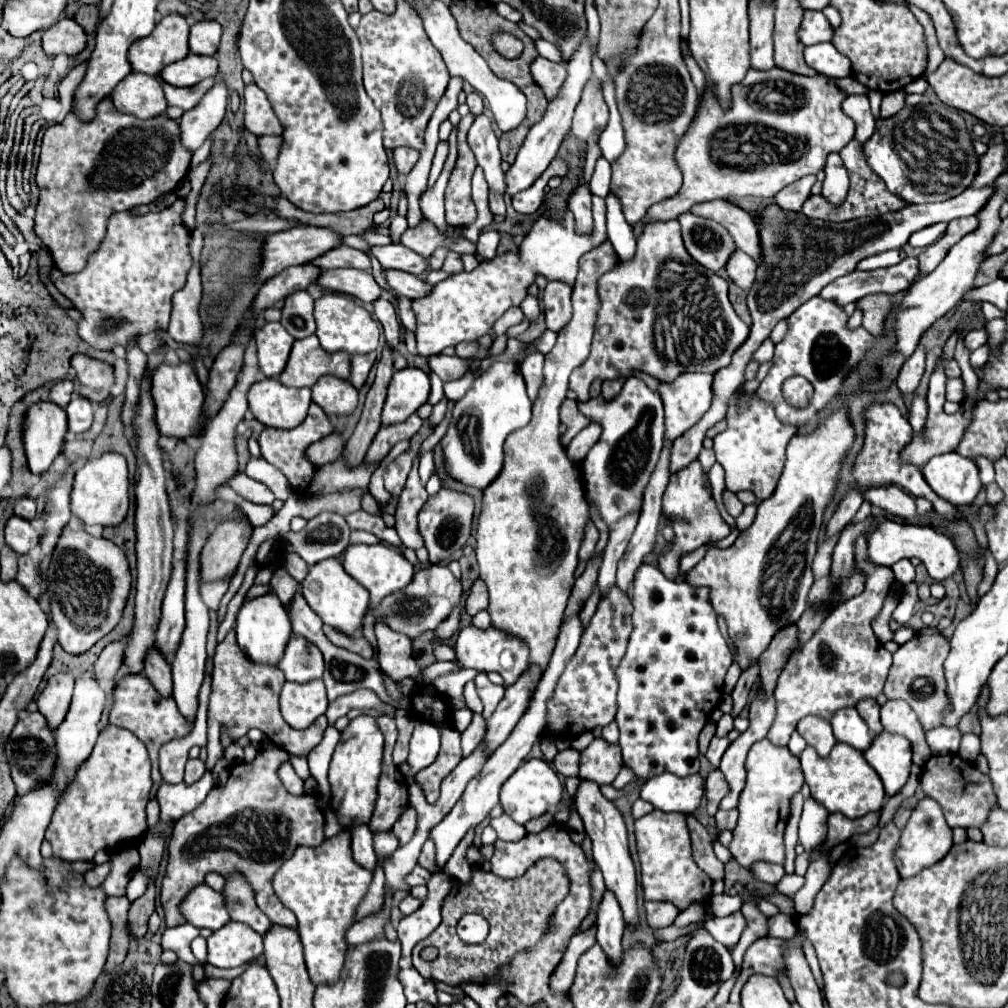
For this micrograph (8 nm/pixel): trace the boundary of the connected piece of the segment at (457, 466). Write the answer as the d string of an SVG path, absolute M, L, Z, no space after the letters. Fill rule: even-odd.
M495 360L487 370L483 370L467 394L455 402L453 408L453 418L451 424L441 438L441 450L443 450L443 460L445 460L445 470L447 474L465 484L473 486L477 490L485 490L491 480L495 480L503 468L503 442L505 438L517 430L523 428L531 422L531 400L525 392L525 382L523 376L519 374L519 368L505 368L505 362ZM475 416L477 418L477 440L481 446L481 456L473 456L465 448L465 422Z

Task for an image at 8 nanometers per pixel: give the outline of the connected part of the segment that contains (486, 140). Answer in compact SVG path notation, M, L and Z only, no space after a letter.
M481 114L475 118L467 140L479 166L485 172L489 190L495 194L505 194L505 172L501 170L501 152L487 116Z

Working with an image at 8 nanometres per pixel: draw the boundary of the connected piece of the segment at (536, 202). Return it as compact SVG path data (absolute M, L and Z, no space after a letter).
M551 166L535 180L535 184L533 186L529 186L527 190L523 190L523 192L519 192L519 194L515 194L513 196L513 208L519 212L519 214L535 214L539 208L541 208L541 204L543 204L543 196L545 196L545 186L547 186L547 182L553 178L553 176L559 176L559 170L555 172L555 170L551 170Z

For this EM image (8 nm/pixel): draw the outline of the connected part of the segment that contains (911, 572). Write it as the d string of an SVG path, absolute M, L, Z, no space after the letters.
M904 558L896 562L892 567L895 579L900 583L908 584L914 581L916 571L909 559Z

